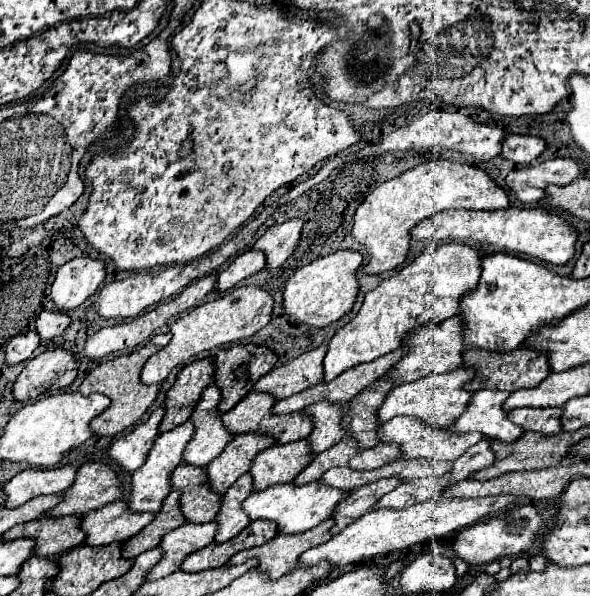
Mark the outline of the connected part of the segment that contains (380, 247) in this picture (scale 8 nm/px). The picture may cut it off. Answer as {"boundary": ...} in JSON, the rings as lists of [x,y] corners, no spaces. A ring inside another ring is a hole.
{"boundary":[[[431,160],[415,166],[409,172],[403,172],[393,180],[387,180],[385,184],[377,186],[355,212],[353,236],[369,250],[371,256],[371,260],[363,266],[363,272],[379,274],[401,266],[411,248],[411,228],[421,220],[449,208],[509,208],[509,196],[483,170],[449,160]]]}

